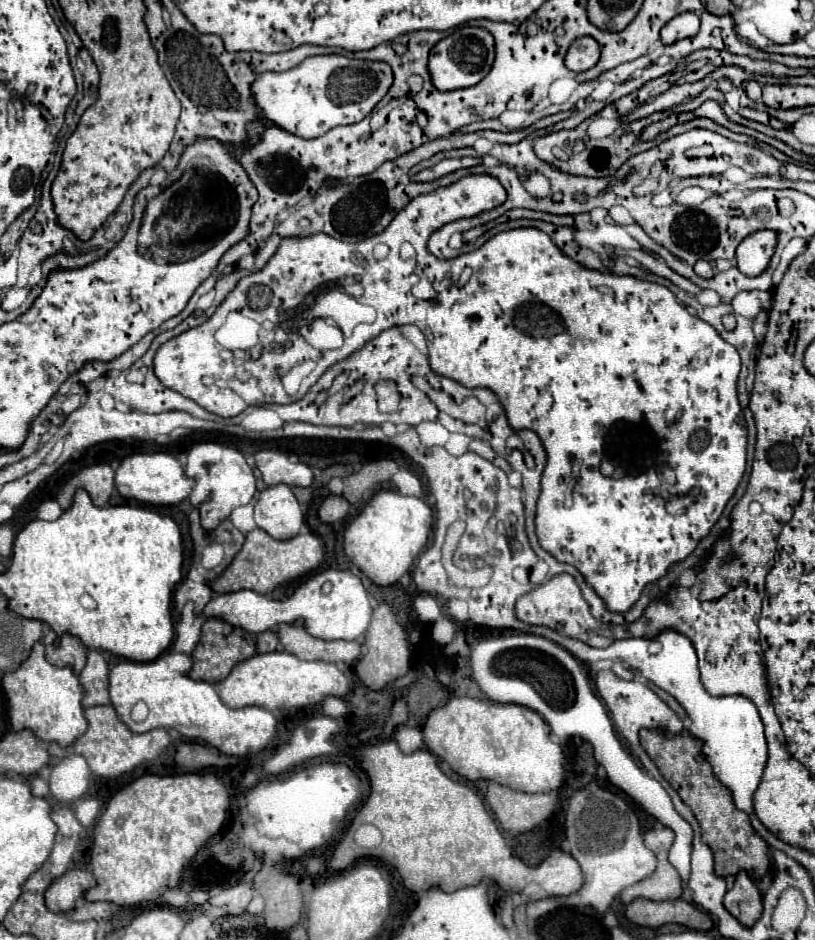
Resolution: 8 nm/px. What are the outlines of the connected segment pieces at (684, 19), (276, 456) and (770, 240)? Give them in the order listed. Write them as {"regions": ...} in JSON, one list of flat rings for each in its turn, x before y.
{"regions":[[[684,12,678,14,676,18,672,18,662,30,660,30,660,40,662,44,674,44,682,38,690,38,696,36,700,28,700,20,694,12]],[[262,450,254,454,256,468,262,472,262,480,268,486,288,484,288,486,310,486,312,470,302,462,290,462,282,452]],[[760,230,744,238,736,250,738,270,746,276,758,276,766,270,776,246,776,234]]]}

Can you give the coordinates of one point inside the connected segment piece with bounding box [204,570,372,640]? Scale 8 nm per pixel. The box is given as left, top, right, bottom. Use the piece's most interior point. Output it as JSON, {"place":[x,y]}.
{"place":[344,613]}

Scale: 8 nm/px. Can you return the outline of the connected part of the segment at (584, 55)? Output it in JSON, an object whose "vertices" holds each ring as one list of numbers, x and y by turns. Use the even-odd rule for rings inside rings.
{"vertices":[[582,36,570,44,564,64,568,70,578,74,578,72,584,72,584,70,590,70,592,66,596,66,598,60,600,60,598,42,590,36]]}

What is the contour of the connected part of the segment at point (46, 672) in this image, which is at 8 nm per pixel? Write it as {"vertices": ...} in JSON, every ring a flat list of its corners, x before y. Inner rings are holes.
{"vertices":[[36,642,32,646,32,654,28,660,14,672,2,678,2,686,10,700,10,722,14,730,32,730,40,740,58,742,60,746,70,746,76,738,80,738,88,720,84,718,82,698,84,688,70,666,56,668,44,658,44,644]]}

